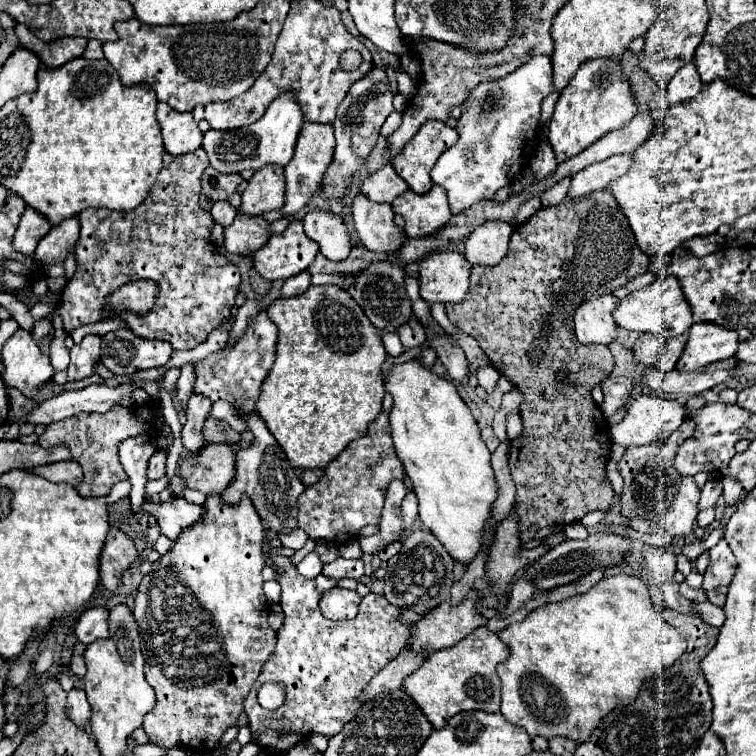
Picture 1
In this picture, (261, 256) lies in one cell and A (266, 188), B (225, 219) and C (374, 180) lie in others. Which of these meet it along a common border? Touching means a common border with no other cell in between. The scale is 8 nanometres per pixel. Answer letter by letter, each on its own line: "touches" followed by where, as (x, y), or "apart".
A: apart
B: apart
C: apart

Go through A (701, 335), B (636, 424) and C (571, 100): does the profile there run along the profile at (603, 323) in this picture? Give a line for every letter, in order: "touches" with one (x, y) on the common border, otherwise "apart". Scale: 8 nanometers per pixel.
A: apart
B: apart
C: apart

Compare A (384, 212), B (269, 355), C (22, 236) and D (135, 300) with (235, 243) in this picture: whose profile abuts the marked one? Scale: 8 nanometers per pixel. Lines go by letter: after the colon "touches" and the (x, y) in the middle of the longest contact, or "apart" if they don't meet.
A: apart
B: apart
C: apart
D: apart

